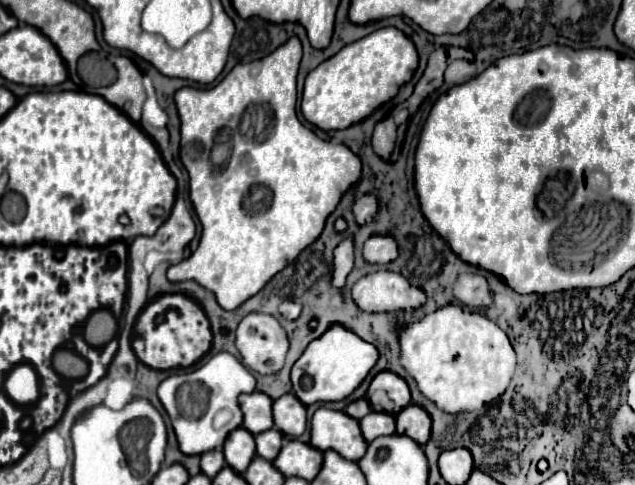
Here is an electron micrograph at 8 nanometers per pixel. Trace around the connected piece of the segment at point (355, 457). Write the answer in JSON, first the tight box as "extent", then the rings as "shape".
{"extent":[311,407,367,461],"shape":[[[319,407],[311,419],[311,445],[321,451],[335,449],[349,461],[359,461],[367,451],[359,421],[327,407]]]}

